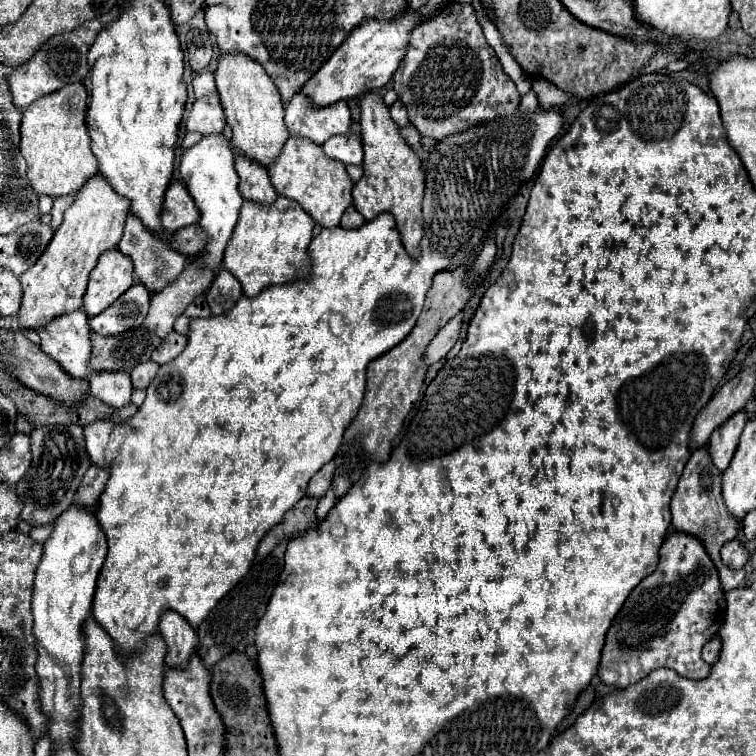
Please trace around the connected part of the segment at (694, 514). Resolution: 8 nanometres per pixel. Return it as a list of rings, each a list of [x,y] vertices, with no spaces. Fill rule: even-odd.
[[[706,447],[696,449],[692,453],[692,457],[688,459],[686,467],[684,467],[684,473],[682,473],[682,477],[678,481],[678,489],[676,489],[674,497],[672,497],[672,507],[670,509],[672,509],[672,527],[674,527],[674,531],[692,535],[704,545],[706,553],[710,555],[710,559],[714,561],[714,565],[718,569],[722,591],[728,593],[728,591],[736,589],[742,583],[744,571],[728,569],[720,561],[720,547],[726,541],[732,541],[738,535],[738,521],[734,517],[730,517],[730,513],[726,511],[726,507],[722,503],[720,489],[722,489],[720,471],[710,463],[710,455],[708,455]]]

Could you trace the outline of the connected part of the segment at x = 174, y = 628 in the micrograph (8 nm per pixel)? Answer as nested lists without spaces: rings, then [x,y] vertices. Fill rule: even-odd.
[[[164,611],[158,623],[160,635],[166,641],[166,665],[168,667],[184,667],[188,657],[194,653],[198,645],[196,629],[176,611]]]

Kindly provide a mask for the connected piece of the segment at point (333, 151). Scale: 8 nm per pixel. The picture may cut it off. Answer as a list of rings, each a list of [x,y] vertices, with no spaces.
[[[336,135],[322,145],[328,159],[340,161],[344,165],[362,165],[364,151],[360,135]]]

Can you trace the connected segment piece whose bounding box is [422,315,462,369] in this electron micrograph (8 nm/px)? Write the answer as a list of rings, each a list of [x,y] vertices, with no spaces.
[[[462,315],[452,317],[440,331],[438,335],[430,341],[430,345],[426,347],[422,361],[424,365],[430,369],[434,363],[438,363],[440,359],[446,357],[446,353],[452,349],[452,345],[458,341],[458,333],[460,333],[460,325],[462,325]]]

